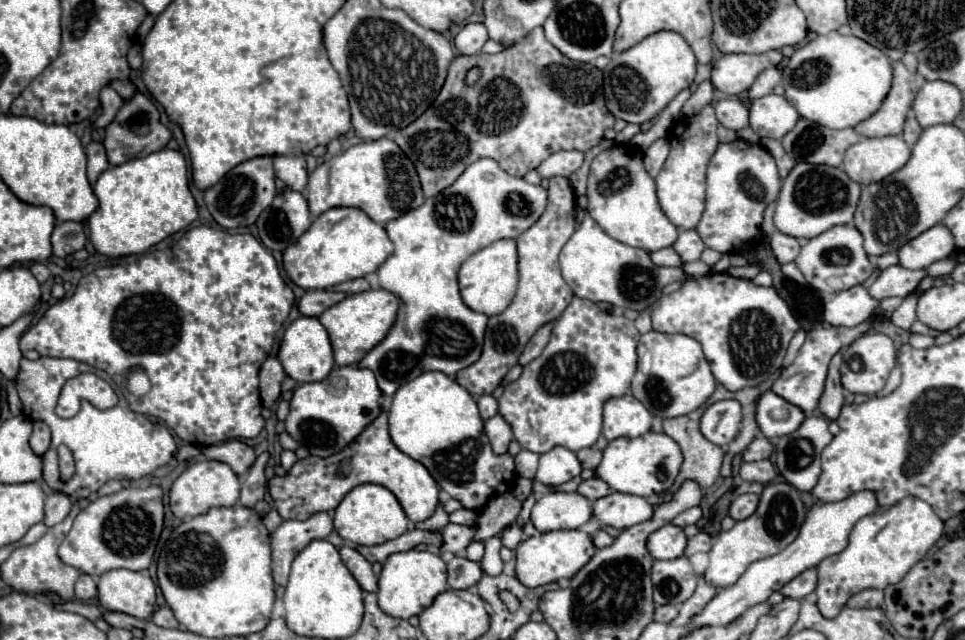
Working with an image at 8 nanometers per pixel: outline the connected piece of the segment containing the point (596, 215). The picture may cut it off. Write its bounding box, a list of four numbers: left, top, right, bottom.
[588,145,678,251]

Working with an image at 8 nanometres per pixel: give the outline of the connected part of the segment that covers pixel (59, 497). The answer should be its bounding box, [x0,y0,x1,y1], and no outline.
[44,493,72,527]

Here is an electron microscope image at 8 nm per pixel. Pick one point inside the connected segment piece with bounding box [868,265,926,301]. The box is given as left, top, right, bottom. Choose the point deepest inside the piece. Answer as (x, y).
(896, 281)

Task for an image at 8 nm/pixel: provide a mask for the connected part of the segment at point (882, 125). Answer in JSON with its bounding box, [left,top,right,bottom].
[854,61,918,137]

